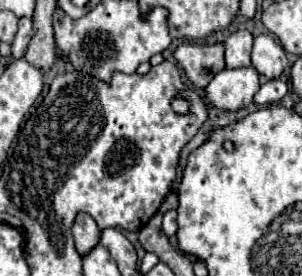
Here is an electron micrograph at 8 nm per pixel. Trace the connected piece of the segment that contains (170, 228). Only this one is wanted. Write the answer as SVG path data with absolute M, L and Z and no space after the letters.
M168 210L164 214L164 222L162 222L162 230L166 236L174 236L178 226L176 226L176 210Z

